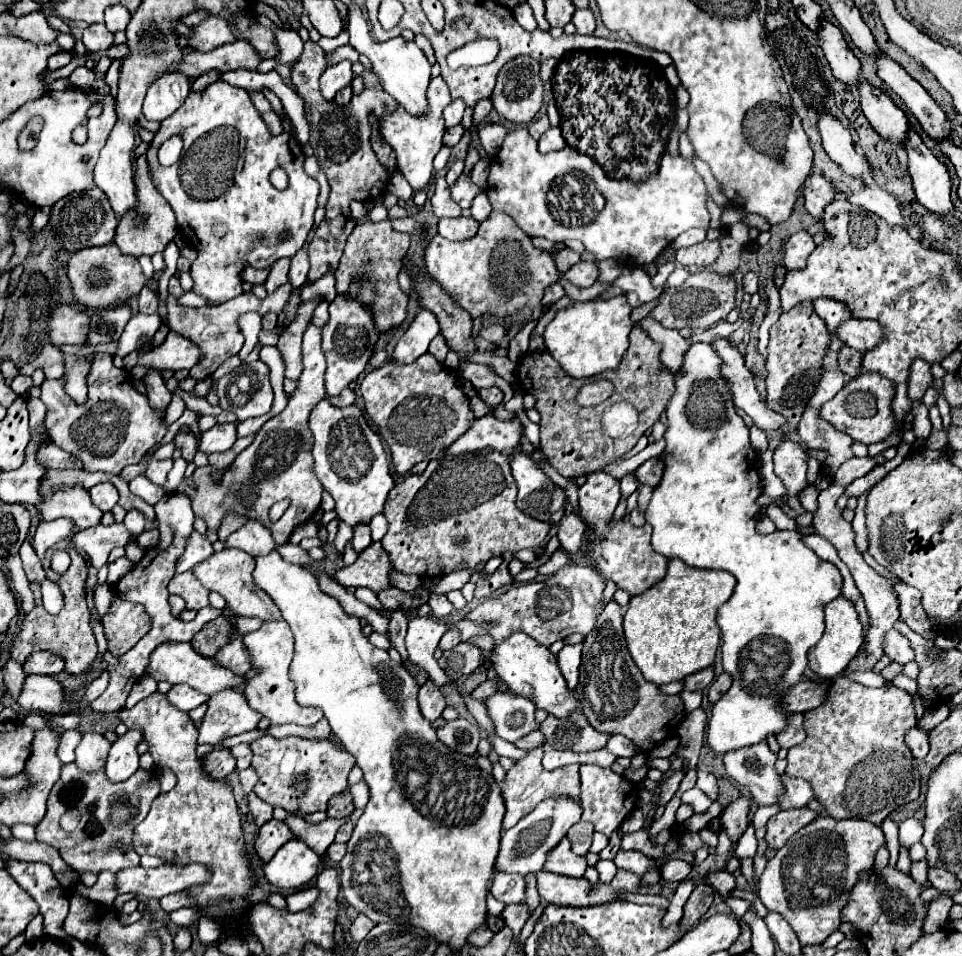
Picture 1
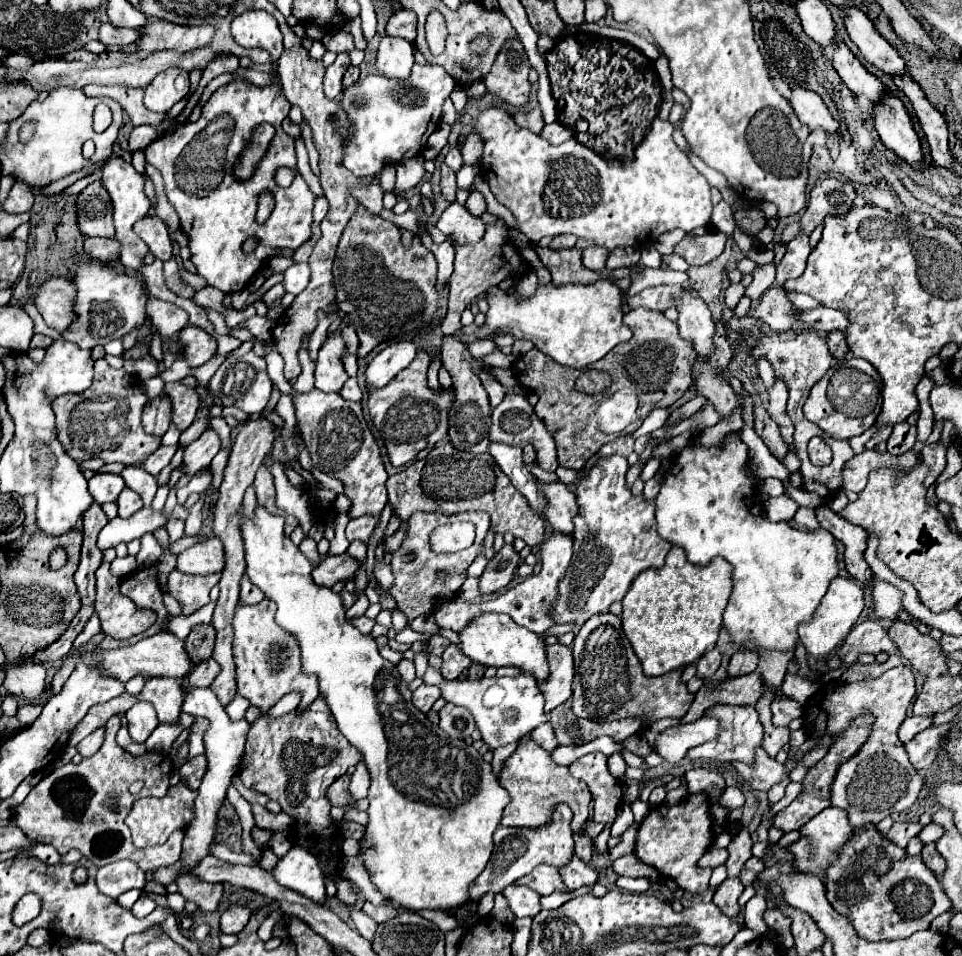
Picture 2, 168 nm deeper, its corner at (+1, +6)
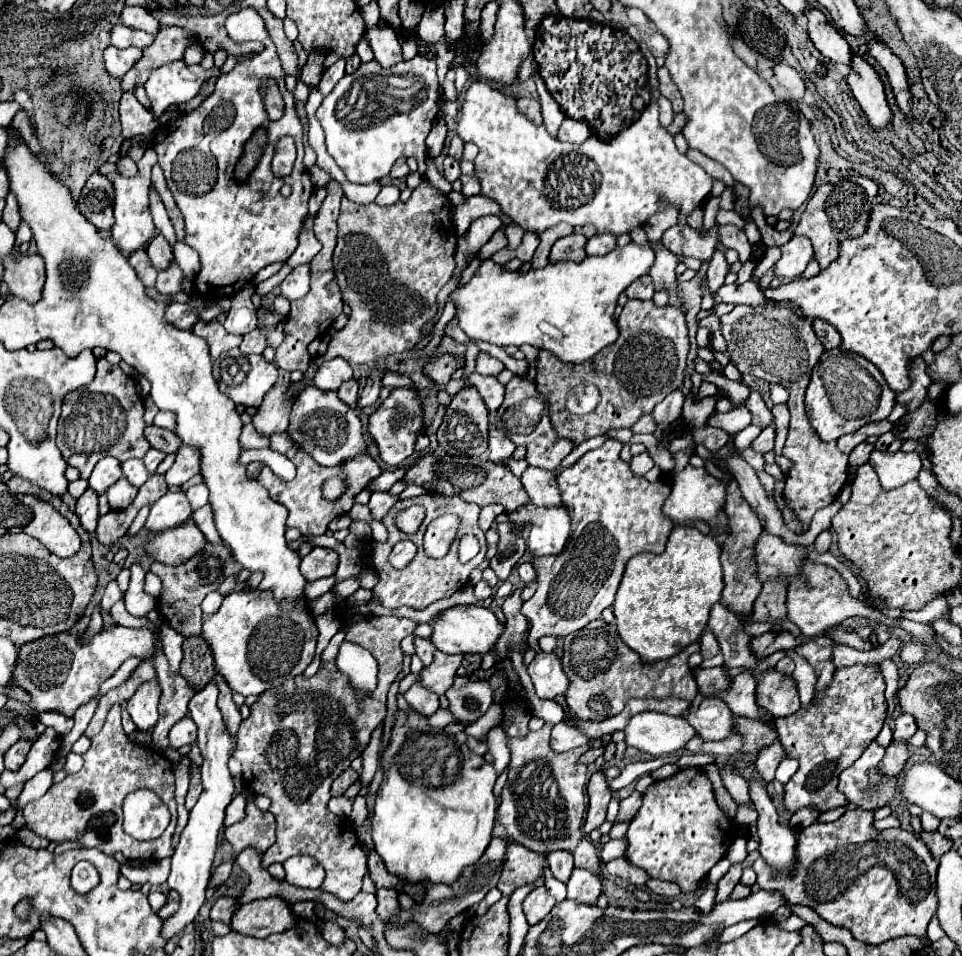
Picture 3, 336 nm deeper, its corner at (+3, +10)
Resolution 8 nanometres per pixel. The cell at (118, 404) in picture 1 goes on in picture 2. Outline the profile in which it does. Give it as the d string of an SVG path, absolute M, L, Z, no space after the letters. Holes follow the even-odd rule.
M105 359L95 363L93 385L81 395L61 395L51 407L57 415L57 439L69 457L99 457L101 451L115 451L115 463L141 465L141 461L151 455L159 445L159 437L145 433L141 425L141 413L147 399L141 389L141 381L129 375L123 367L113 369ZM115 425L119 431L115 431Z

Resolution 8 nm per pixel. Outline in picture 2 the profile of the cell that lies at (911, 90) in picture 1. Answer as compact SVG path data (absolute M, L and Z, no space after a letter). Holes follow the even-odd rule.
M855 7L845 9L845 27L851 41L859 47L861 55L873 63L877 69L891 77L903 77L907 73L901 55L877 33L873 23Z

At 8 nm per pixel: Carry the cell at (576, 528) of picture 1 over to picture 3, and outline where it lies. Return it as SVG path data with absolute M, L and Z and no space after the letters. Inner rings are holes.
M529 465L521 475L521 483L535 505L561 505L555 473Z

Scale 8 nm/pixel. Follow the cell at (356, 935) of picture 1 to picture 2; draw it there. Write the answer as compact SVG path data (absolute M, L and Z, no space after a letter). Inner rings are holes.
M365 901L365 903L363 903L363 911L365 911L369 917L373 917L377 923L383 923L383 921L387 921L387 919L391 919L391 917L395 917L395 915L397 915L397 911L395 911L395 909L387 907L387 905L375 907L375 905L371 905L369 901Z

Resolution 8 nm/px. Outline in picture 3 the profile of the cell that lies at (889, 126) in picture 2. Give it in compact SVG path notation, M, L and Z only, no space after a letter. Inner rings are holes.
M859 55L851 57L847 83L849 83L855 99L859 101L861 109L869 117L869 123L875 129L883 129L887 123L891 123L891 109L885 99L883 83L881 83L877 71Z

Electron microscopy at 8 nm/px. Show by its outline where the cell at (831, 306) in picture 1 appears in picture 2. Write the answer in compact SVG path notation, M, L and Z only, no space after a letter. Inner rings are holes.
M797 292L786 293L793 305L795 305L795 307L797 307L799 310L813 309L813 307L817 309L817 307L819 307L819 301L815 301L811 295Z

